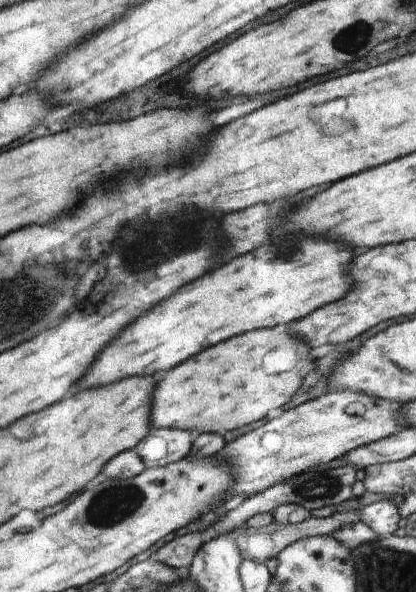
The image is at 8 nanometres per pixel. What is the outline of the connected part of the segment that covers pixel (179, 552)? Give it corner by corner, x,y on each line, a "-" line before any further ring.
200,532
189,533
168,541
153,553
153,556
158,563
184,573
188,571
202,544
202,534

